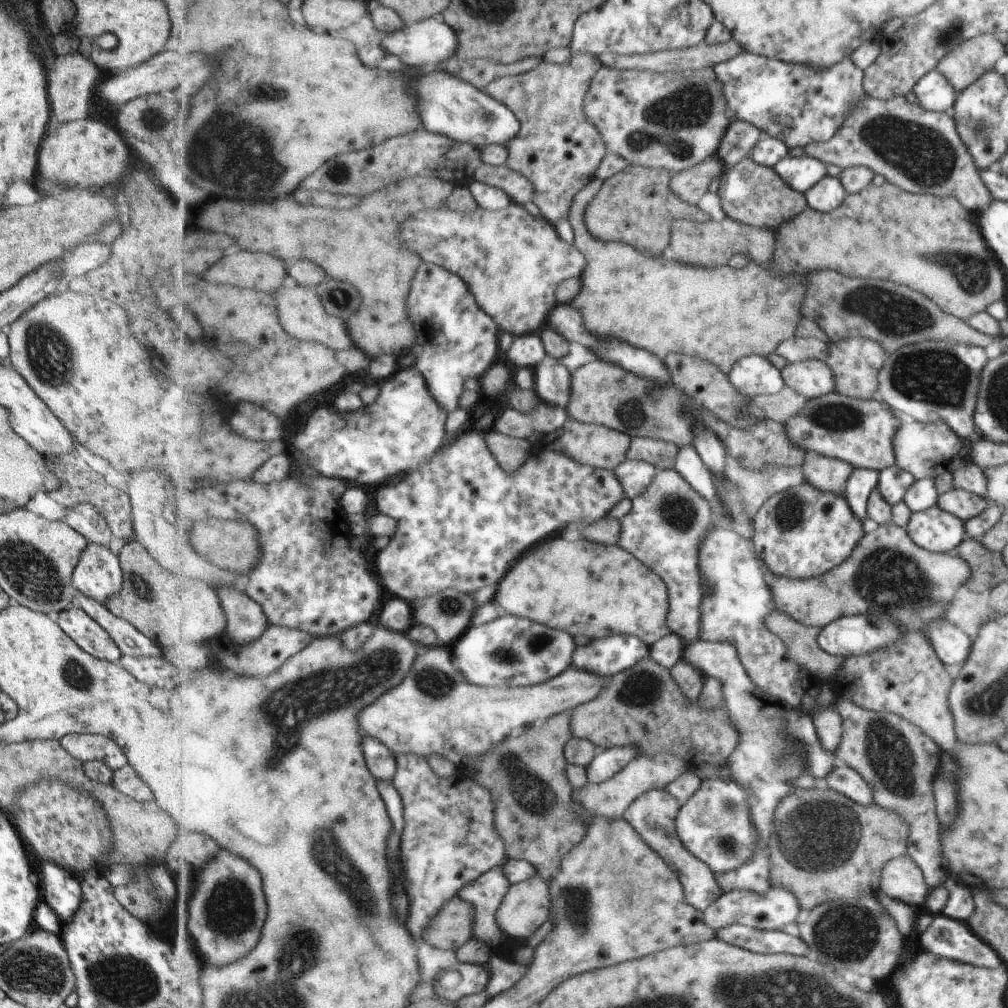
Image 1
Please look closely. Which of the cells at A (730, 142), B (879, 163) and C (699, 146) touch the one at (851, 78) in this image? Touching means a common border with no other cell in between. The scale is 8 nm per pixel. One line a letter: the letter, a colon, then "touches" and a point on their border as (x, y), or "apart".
A: touches (751, 124)
B: touches (840, 125)
C: touches (723, 92)

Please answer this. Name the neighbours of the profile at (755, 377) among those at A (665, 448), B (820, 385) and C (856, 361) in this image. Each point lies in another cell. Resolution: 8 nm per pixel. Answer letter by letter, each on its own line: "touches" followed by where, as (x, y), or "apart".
A: apart
B: touches (783, 377)
C: apart

